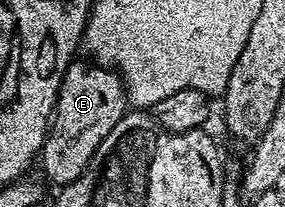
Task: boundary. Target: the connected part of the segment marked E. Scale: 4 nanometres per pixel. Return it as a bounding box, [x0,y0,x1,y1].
[40,59,128,187]

